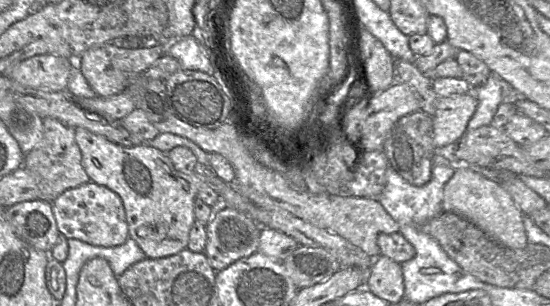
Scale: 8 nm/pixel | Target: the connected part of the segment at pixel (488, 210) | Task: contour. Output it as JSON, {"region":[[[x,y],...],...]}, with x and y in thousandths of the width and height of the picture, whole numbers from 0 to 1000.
{"region":[[[847,536],[829,542],[827,565],[809,601],[804,683],[833,699],[875,748],[893,781],[927,814],[949,814],[960,797],[953,699],[927,634],[905,598],[880,578]]]}

